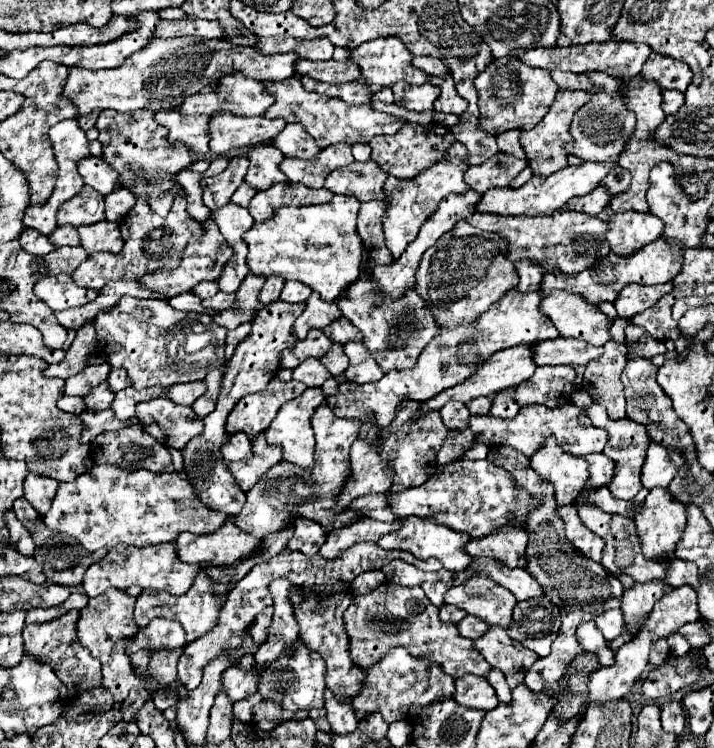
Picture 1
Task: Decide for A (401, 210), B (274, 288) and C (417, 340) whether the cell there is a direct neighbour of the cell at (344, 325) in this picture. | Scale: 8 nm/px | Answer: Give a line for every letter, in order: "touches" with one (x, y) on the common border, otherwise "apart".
A: apart
B: apart
C: touches (354, 325)

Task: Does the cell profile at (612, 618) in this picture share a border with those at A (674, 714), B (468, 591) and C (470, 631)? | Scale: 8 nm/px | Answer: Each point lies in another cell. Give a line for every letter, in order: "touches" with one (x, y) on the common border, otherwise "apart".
A: apart
B: apart
C: apart

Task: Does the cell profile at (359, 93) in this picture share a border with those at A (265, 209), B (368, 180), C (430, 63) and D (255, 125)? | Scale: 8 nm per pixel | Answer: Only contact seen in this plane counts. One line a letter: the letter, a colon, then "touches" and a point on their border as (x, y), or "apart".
A: apart
B: apart
C: apart
D: apart

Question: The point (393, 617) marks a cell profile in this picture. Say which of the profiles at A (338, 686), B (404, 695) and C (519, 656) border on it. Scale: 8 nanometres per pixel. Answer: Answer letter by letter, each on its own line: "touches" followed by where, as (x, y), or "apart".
A: touches (349, 639)
B: touches (415, 658)
C: touches (481, 654)

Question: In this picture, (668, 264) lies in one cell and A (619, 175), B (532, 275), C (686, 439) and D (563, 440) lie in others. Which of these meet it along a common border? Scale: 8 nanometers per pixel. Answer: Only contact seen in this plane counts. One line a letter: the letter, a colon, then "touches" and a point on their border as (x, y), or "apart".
A: apart
B: touches (541, 281)
C: apart
D: apart

